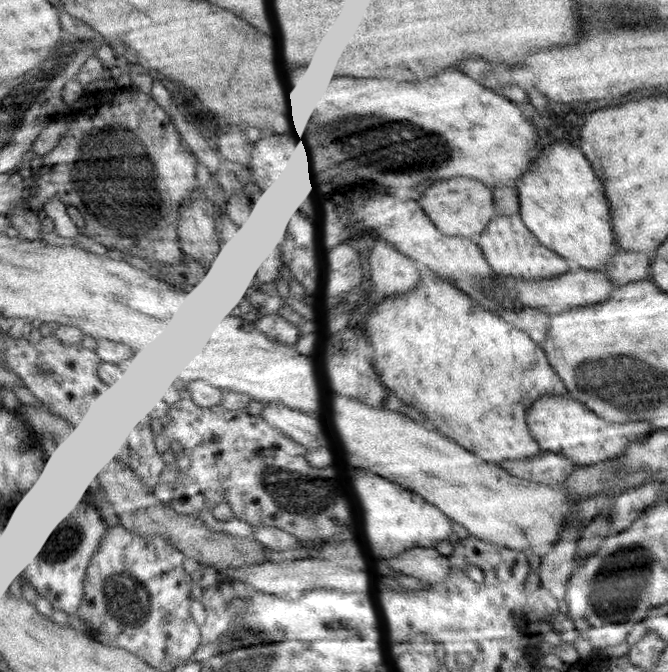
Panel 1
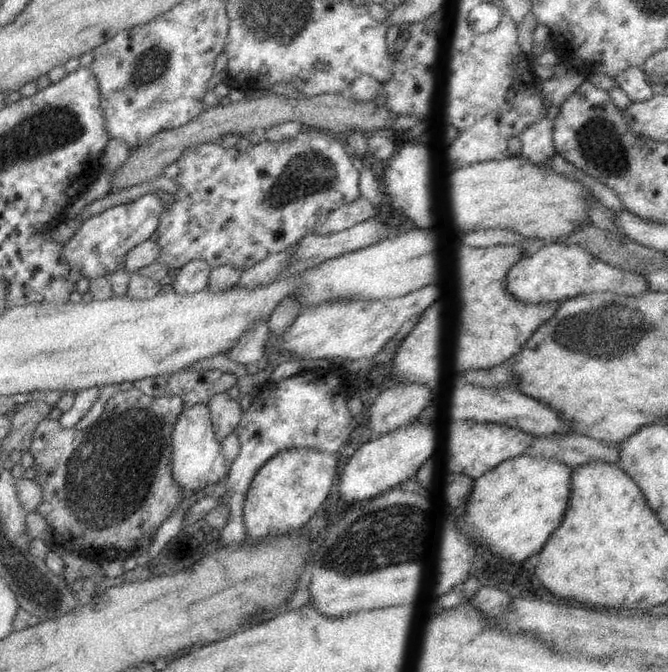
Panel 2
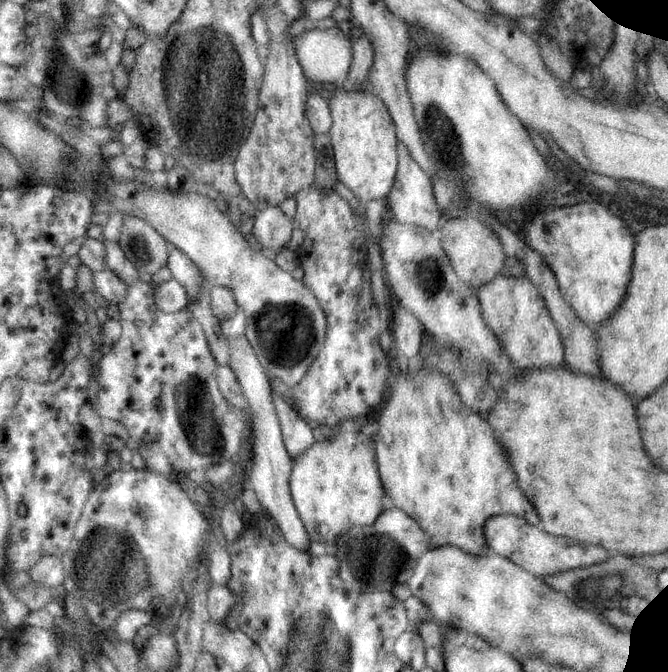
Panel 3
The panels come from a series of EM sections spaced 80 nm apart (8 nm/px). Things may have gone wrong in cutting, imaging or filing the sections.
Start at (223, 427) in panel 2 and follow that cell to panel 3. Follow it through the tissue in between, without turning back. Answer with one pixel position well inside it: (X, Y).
(273, 230)

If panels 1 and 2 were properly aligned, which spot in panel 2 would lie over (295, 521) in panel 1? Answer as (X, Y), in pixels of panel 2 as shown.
(307, 147)

